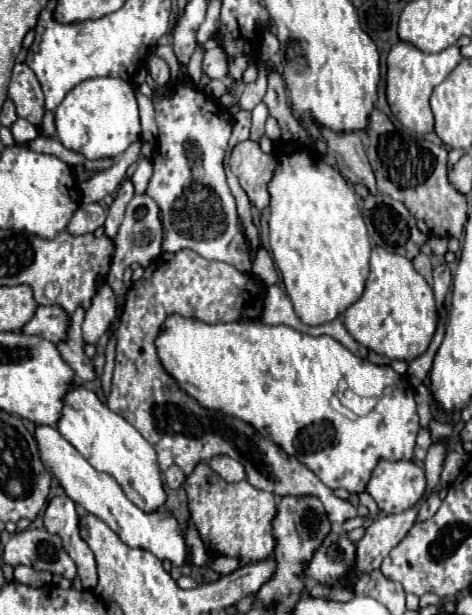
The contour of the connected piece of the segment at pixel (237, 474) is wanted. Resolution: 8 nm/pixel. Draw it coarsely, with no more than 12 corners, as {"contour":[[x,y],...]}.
{"contour":[[229,456],[209,460],[213,472],[227,482],[245,480],[241,464]]}

